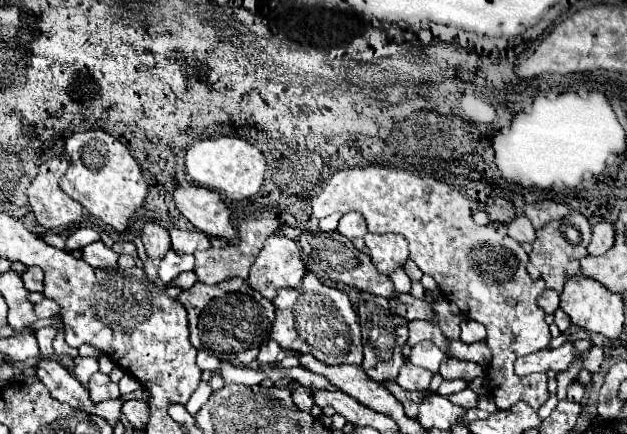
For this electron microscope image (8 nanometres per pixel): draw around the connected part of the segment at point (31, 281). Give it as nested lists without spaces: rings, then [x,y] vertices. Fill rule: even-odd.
[[[27,267],[25,275],[21,277],[27,291],[43,291],[43,271],[39,267]]]

